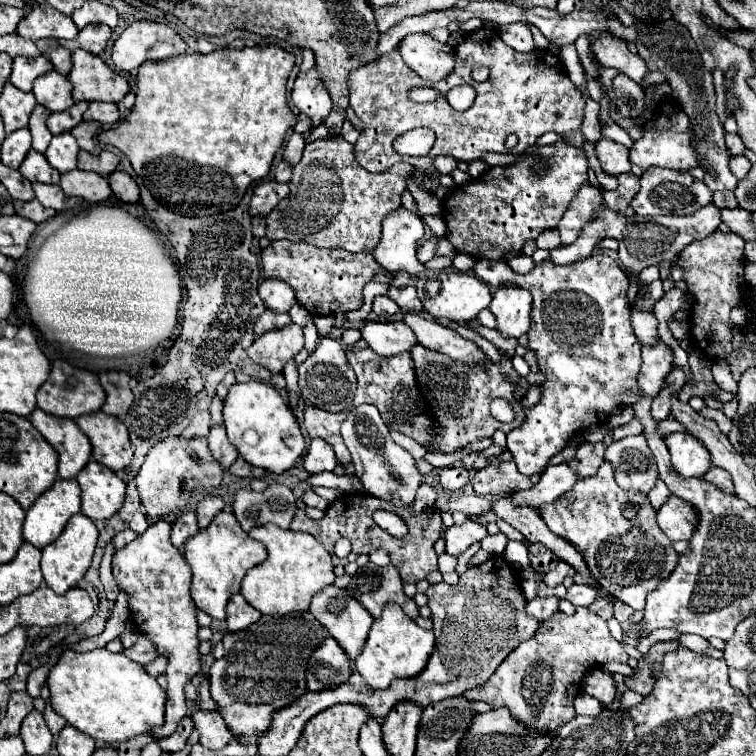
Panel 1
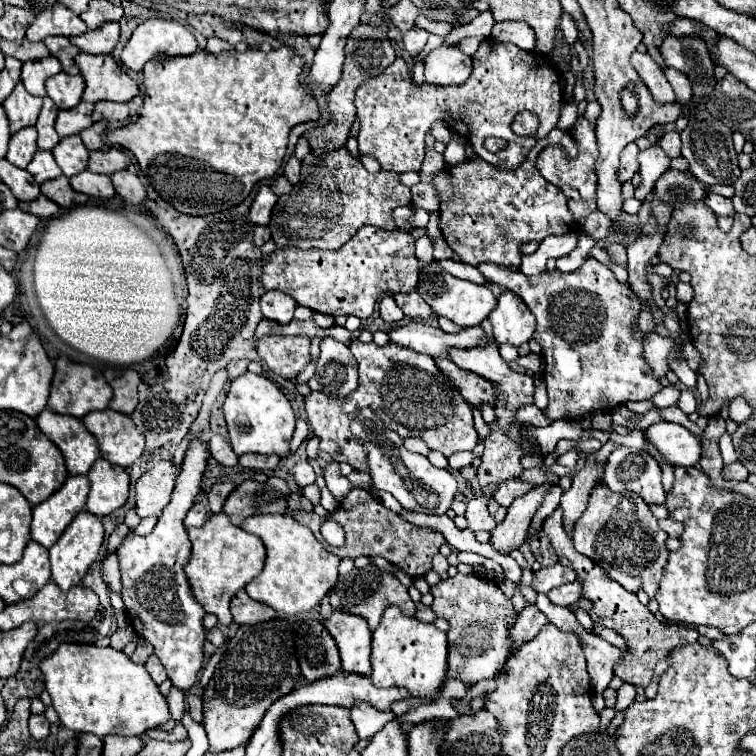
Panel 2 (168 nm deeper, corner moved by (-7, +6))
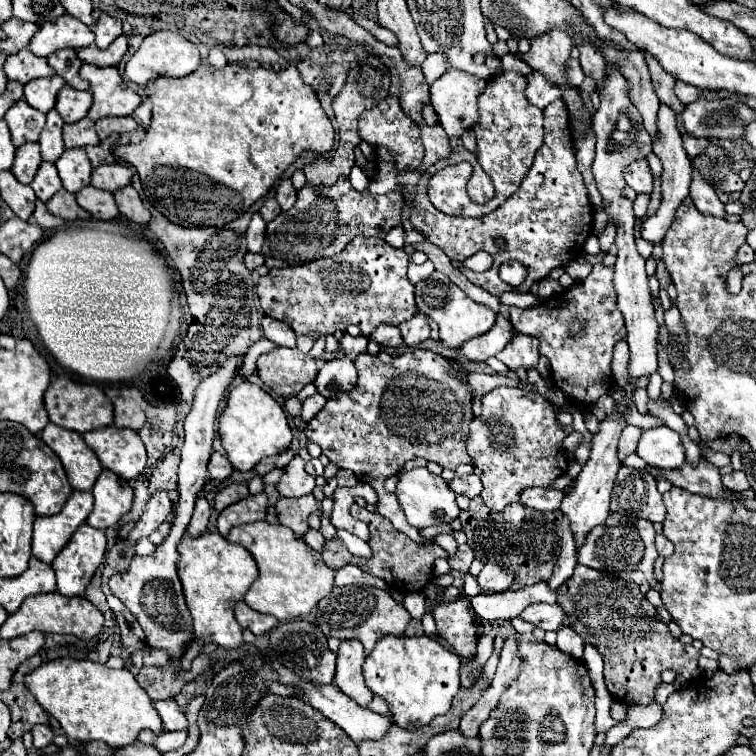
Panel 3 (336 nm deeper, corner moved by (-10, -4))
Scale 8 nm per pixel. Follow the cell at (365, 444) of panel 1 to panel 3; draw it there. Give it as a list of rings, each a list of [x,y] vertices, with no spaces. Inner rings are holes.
[[[425,466],[423,468],[413,468],[405,470],[401,468],[397,472],[397,488],[395,488],[397,500],[407,516],[407,522],[415,528],[427,528],[433,524],[443,524],[443,522],[453,522],[459,516],[459,506],[455,502],[455,492],[449,488],[449,484],[441,478],[431,474]]]

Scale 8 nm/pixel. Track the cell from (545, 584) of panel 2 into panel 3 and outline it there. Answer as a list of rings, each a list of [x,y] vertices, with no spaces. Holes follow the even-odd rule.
[[[539,582],[535,586],[525,586],[517,592],[499,592],[499,594],[477,594],[471,598],[471,608],[483,620],[507,618],[513,620],[527,606],[547,602],[553,604],[557,600],[557,592],[547,586],[547,582]]]

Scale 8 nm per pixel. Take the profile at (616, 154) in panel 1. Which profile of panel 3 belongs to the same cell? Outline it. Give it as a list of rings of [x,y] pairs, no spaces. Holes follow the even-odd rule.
[[[647,160],[631,162],[631,164],[625,168],[625,182],[627,182],[637,194],[639,194],[639,192],[651,194],[651,190],[653,190],[653,176],[651,176],[651,170],[649,170]]]

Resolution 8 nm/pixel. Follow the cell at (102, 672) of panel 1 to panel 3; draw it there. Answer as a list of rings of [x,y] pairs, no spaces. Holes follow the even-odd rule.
[[[59,658],[27,674],[25,684],[45,712],[59,720],[67,738],[77,742],[103,740],[113,748],[123,748],[133,744],[141,730],[153,730],[155,734],[163,732],[161,716],[155,712],[151,698],[125,668],[113,670],[91,660]]]

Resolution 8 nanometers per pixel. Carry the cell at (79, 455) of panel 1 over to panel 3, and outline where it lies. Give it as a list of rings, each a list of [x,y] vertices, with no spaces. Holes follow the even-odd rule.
[[[49,422],[43,432],[41,440],[59,456],[63,468],[67,472],[69,484],[73,490],[91,490],[97,476],[101,474],[103,466],[93,450],[85,444],[79,432],[65,430],[53,422]]]

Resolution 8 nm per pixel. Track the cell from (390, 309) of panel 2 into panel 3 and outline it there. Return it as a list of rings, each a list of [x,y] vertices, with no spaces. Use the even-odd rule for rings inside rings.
[[[381,324],[371,334],[371,340],[375,340],[377,344],[383,344],[383,346],[399,346],[399,344],[403,344],[403,336],[399,332],[399,326],[393,326],[393,324]]]

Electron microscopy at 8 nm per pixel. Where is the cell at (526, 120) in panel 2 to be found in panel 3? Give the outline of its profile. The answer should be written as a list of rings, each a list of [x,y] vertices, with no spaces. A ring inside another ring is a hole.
[[[561,100],[551,102],[545,112],[545,142],[535,154],[535,162],[527,176],[523,178],[521,188],[509,196],[497,210],[491,214],[485,214],[481,218],[459,218],[459,216],[449,216],[439,212],[427,198],[427,184],[429,180],[443,170],[445,166],[459,164],[459,162],[469,162],[472,166],[477,166],[476,156],[465,148],[453,150],[453,154],[445,160],[435,162],[421,178],[417,186],[417,196],[415,196],[415,208],[411,212],[411,222],[415,224],[417,230],[429,236],[429,240],[439,246],[451,260],[465,262],[469,256],[473,256],[479,250],[487,250],[493,256],[493,266],[487,272],[473,272],[461,264],[461,272],[469,278],[469,282],[485,288],[493,296],[499,296],[501,292],[515,290],[515,292],[529,292],[531,284],[545,278],[551,268],[557,266],[567,266],[567,262],[575,260],[583,248],[585,240],[591,234],[591,222],[593,222],[593,210],[589,206],[587,190],[581,180],[581,174],[575,164],[575,148],[571,140],[571,124],[569,124],[569,112]],[[425,214],[433,214],[437,218],[435,226],[429,226],[425,222]],[[501,236],[507,242],[507,250],[499,252],[495,246],[495,238]],[[505,260],[517,260],[527,268],[525,282],[519,286],[509,286],[499,280],[499,266]]]

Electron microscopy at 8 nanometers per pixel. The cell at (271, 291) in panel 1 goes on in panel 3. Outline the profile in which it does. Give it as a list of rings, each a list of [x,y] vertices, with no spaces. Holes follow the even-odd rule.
[[[265,316],[261,320],[261,326],[263,326],[265,338],[275,342],[277,346],[287,346],[287,348],[295,346],[295,332],[291,332],[291,328],[287,328],[287,324],[279,322],[277,318]]]

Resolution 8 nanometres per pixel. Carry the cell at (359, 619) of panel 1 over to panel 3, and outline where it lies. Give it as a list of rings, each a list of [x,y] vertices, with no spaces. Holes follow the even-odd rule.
[[[343,640],[337,650],[337,674],[335,684],[343,694],[353,698],[359,706],[367,706],[373,698],[365,678],[363,678],[365,652],[359,640]]]

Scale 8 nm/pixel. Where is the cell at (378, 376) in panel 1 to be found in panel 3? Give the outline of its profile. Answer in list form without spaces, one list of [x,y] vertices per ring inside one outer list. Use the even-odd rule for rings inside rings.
[[[413,348],[407,354],[393,356],[391,364],[383,364],[377,356],[363,352],[355,358],[355,368],[359,374],[357,386],[347,394],[341,394],[337,400],[327,400],[325,408],[311,422],[307,422],[305,434],[311,442],[321,447],[322,453],[331,460],[331,464],[335,464],[337,468],[351,470],[359,478],[359,482],[367,482],[375,488],[375,492],[379,494],[377,510],[385,518],[389,518],[399,532],[407,534],[415,542],[433,542],[433,538],[425,538],[417,528],[409,526],[395,494],[387,494],[383,482],[389,476],[395,476],[397,470],[415,456],[437,462],[443,468],[451,470],[455,470],[459,464],[471,464],[471,456],[467,454],[465,446],[469,434],[469,422],[473,420],[471,392],[463,382],[459,382],[461,370],[451,366],[447,358],[431,350]]]

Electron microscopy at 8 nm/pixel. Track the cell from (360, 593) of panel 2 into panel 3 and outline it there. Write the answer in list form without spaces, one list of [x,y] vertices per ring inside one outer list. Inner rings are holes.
[[[343,586],[331,590],[327,598],[317,604],[315,624],[321,628],[325,636],[335,636],[339,640],[357,638],[365,646],[365,654],[369,654],[375,642],[385,634],[401,636],[411,620],[411,614],[405,610],[401,602],[397,602],[387,590],[371,588],[371,586]]]

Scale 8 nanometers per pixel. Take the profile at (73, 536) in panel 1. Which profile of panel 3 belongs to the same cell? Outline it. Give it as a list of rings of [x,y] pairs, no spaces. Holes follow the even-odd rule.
[[[81,524],[71,536],[71,544],[57,554],[53,570],[57,574],[57,592],[63,596],[81,596],[99,568],[107,550],[107,538],[103,530]]]

